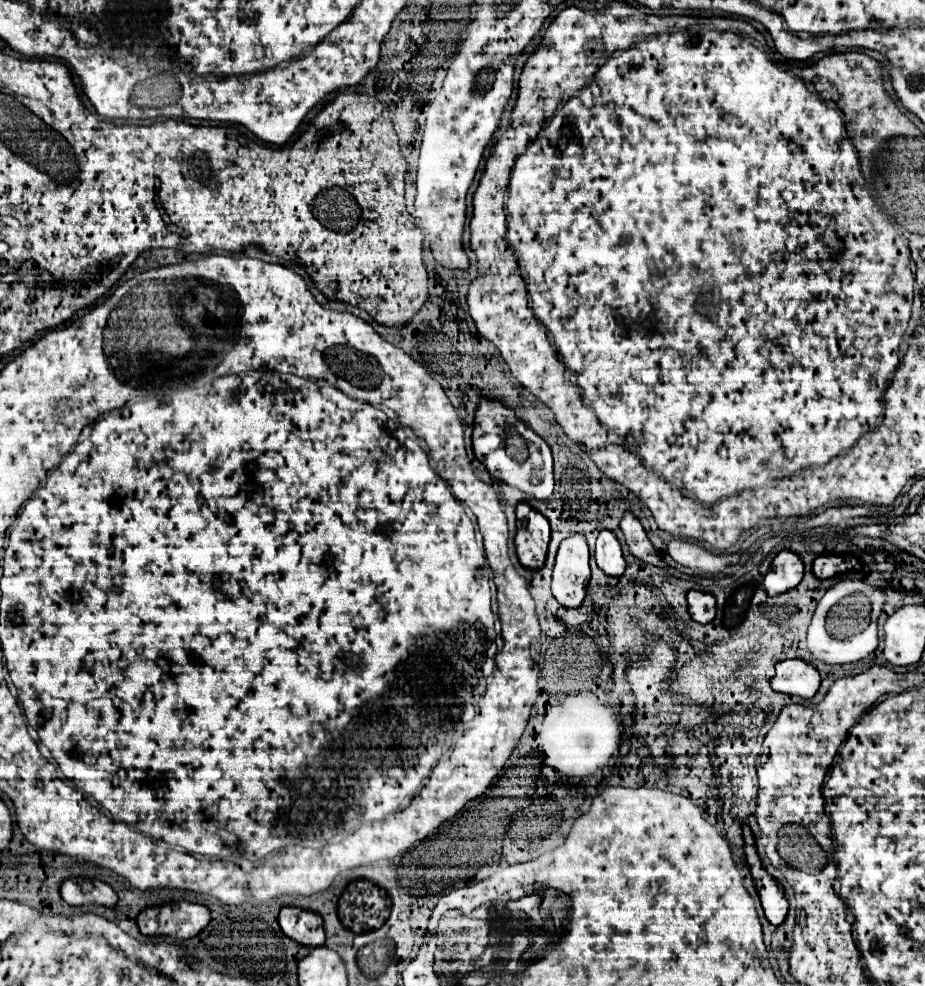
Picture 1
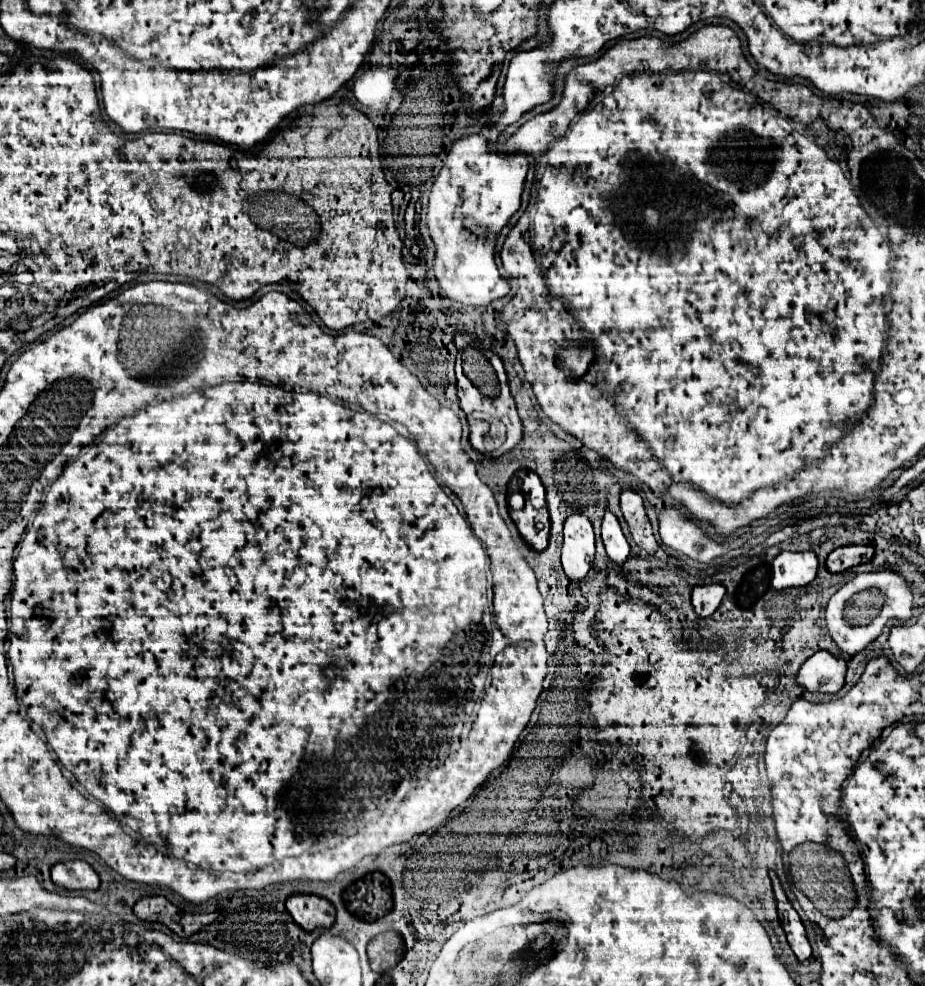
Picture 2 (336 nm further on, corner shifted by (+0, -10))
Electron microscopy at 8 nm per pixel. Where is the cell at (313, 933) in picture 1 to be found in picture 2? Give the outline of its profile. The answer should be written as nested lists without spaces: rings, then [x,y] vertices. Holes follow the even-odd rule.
[[[292,894],[286,900],[286,908],[292,914],[294,922],[304,930],[330,928],[334,924],[334,906],[322,896],[316,894]]]

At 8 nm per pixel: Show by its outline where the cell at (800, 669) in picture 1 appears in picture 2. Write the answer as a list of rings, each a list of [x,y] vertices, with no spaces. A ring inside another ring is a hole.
[[[820,650],[812,658],[808,658],[798,672],[798,684],[810,692],[834,694],[844,686],[844,678],[846,660],[826,650]]]

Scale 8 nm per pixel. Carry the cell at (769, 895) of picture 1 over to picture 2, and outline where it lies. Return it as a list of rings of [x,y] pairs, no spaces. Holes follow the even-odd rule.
[[[770,872],[770,878],[772,878],[772,886],[774,886],[774,894],[776,894],[776,902],[778,902],[778,916],[780,916],[780,924],[786,932],[786,938],[796,954],[796,958],[802,962],[802,960],[808,960],[812,956],[812,946],[808,942],[808,936],[806,936],[806,930],[804,930],[804,924],[798,916],[798,912],[792,908],[792,904],[788,902],[782,886],[780,886],[780,880],[774,872]]]

